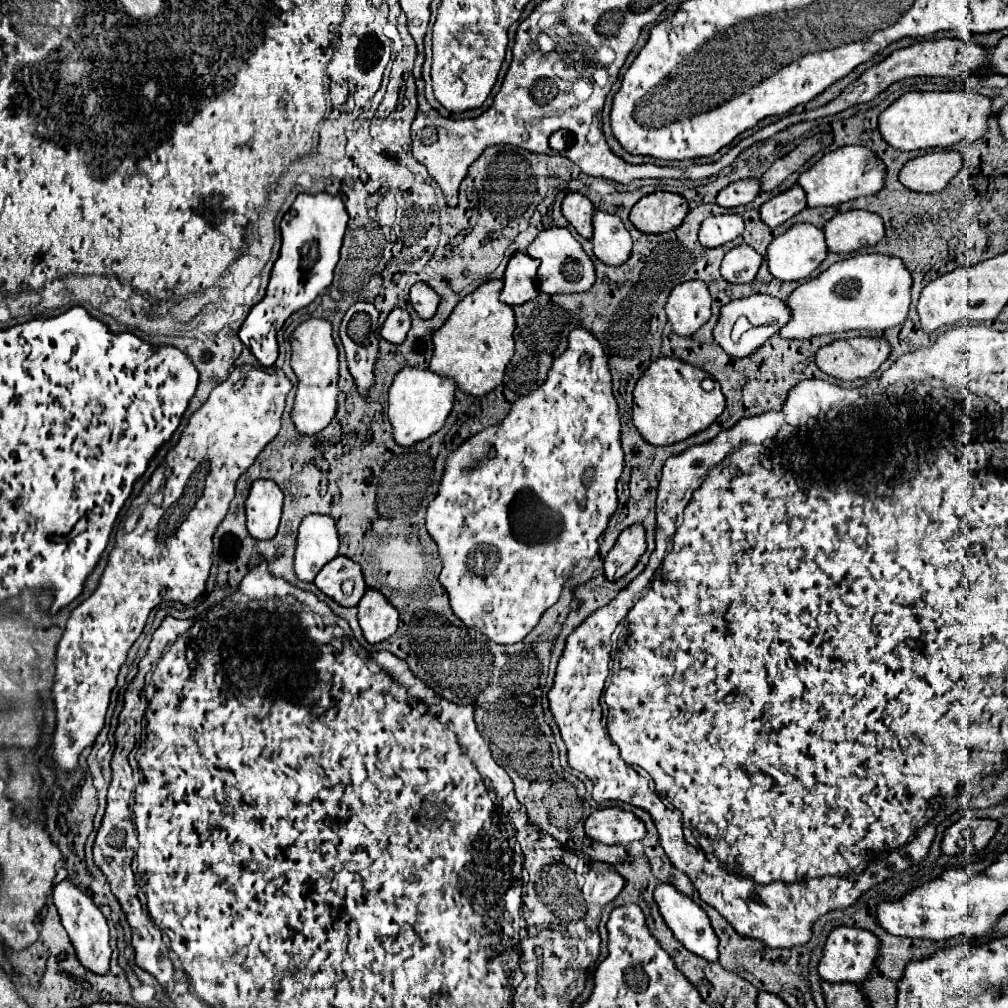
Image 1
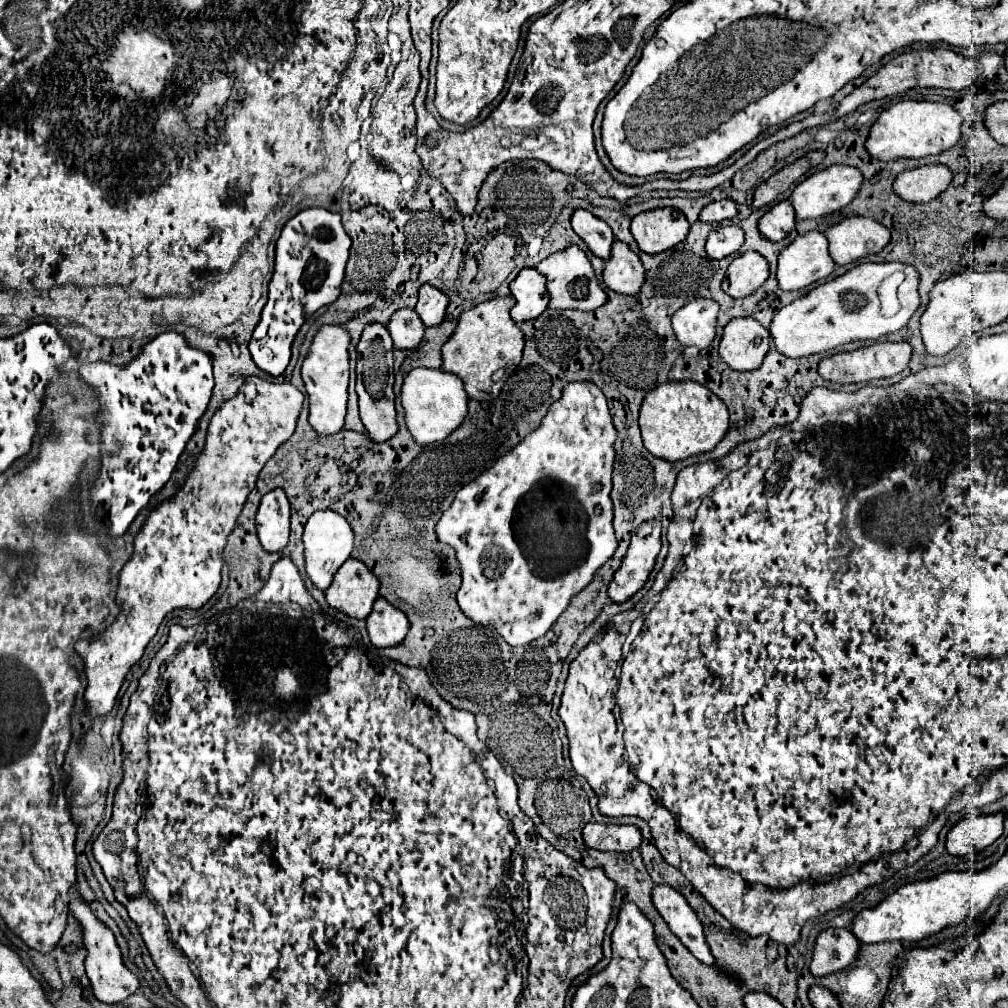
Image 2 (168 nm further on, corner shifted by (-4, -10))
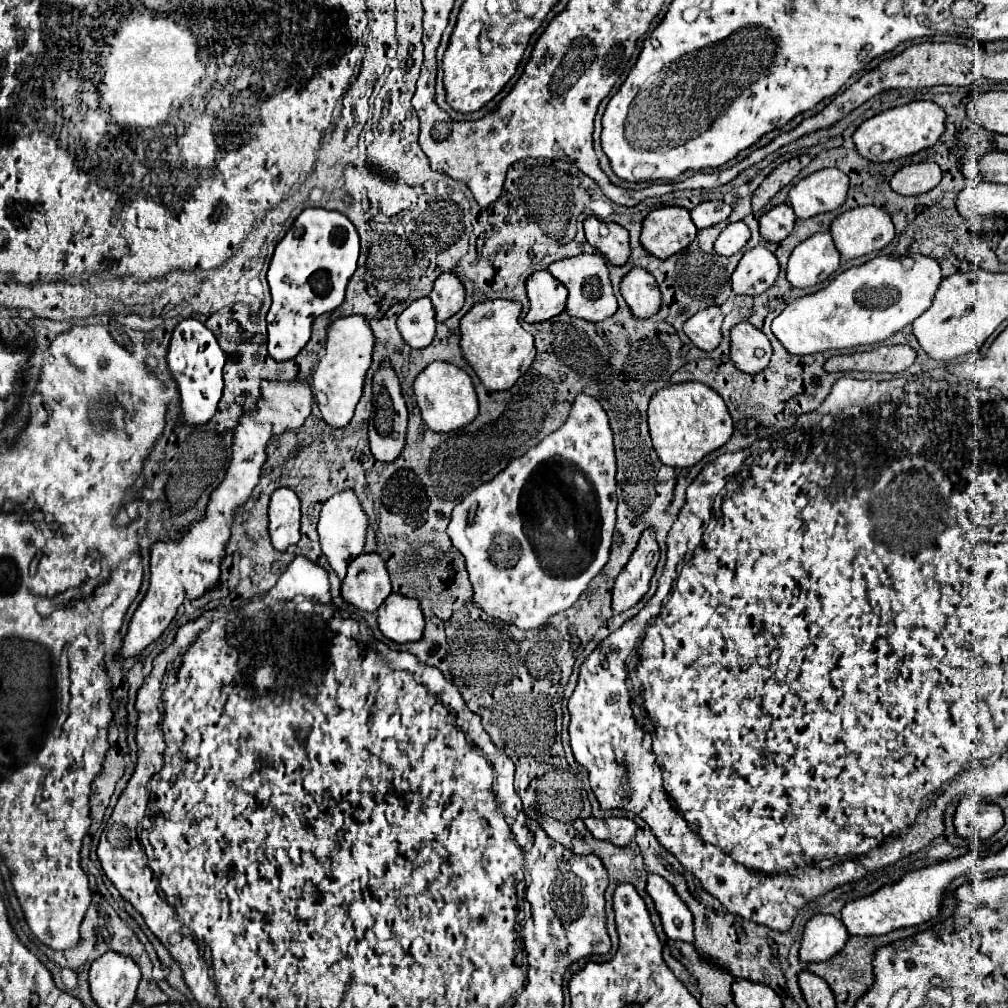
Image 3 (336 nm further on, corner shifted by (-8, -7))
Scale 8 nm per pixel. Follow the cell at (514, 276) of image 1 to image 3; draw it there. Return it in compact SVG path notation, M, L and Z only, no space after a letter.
M536 271L526 279L526 295L530 301L526 321L540 323L564 311L568 291L548 271Z

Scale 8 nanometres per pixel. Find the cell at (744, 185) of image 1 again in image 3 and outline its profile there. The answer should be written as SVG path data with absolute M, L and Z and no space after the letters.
M704 201L700 205L696 205L692 211L692 221L698 229L706 229L710 225L716 225L724 219L728 219L728 215L732 213L732 207L726 201Z

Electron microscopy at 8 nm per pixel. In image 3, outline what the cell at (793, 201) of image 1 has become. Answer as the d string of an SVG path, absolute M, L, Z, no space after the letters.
M786 203L776 205L760 217L760 233L770 243L778 243L792 233L794 221L796 221L796 215L790 205Z

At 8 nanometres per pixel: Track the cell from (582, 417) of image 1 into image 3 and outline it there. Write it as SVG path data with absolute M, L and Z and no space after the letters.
M586 393L578 395L572 403L570 415L566 419L566 423L556 429L554 433L550 433L548 437L544 437L544 441L540 441L536 447L528 449L528 453L524 453L520 459L512 461L504 471L500 471L492 481L482 483L480 487L476 487L466 499L462 499L454 511L452 511L452 519L448 523L448 535L454 543L454 547L464 555L466 559L466 569L470 575L470 583L474 589L474 605L478 609L482 609L484 613L488 613L490 617L502 619L506 623L516 625L518 629L540 629L548 623L548 617L560 613L560 605L566 605L566 609L570 609L580 595L584 593L584 589L588 587L588 583L602 571L602 567L608 561L610 555L610 545L612 545L612 533L614 533L614 521L616 521L616 507L618 498L616 495L616 457L614 457L614 443L612 443L612 429L610 429L610 421L606 411L602 409L602 405L594 399L588 397Z

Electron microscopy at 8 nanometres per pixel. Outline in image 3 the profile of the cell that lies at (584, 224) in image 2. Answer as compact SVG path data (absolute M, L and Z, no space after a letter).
M596 217L584 221L584 233L592 247L596 247L612 265L626 263L630 255L628 231L616 223L604 223Z

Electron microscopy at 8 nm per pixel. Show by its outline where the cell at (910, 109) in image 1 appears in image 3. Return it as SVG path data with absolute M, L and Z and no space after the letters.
M912 101L906 105L898 105L886 109L872 119L864 121L856 133L852 135L856 149L862 157L870 161L894 161L902 157L910 157L918 151L934 147L946 129L946 113L940 105L932 101Z

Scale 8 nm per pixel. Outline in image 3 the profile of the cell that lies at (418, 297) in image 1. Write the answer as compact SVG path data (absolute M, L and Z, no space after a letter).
M442 273L436 279L428 297L430 297L430 301L436 309L436 319L446 321L456 311L462 309L462 305L464 305L464 287L462 287L462 283L458 281L456 275Z

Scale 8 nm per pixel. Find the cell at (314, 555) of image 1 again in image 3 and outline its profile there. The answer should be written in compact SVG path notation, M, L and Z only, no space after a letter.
M340 491L322 505L320 519L318 519L320 547L338 579L344 579L348 563L362 553L362 547L366 541L366 525L368 525L368 517L362 511L362 507L352 491Z

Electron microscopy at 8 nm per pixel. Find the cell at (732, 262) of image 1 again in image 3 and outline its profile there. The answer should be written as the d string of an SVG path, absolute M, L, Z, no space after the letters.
M766 247L748 249L732 273L732 289L736 295L760 295L778 277L780 265Z

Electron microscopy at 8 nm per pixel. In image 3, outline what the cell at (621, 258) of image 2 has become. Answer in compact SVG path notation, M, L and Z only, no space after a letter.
M632 267L622 277L620 293L636 317L650 317L660 307L658 285L654 277L642 267Z

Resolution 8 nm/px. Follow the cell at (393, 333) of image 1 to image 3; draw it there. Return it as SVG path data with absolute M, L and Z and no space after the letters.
M428 297L412 301L398 317L398 331L412 349L424 349L434 339L436 317Z

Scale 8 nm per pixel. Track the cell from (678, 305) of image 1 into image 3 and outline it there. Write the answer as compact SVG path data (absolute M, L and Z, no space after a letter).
M716 305L706 307L684 323L684 333L698 349L712 351L720 345L720 339L722 339L720 335L722 319L724 319L724 313L720 311L720 307Z

